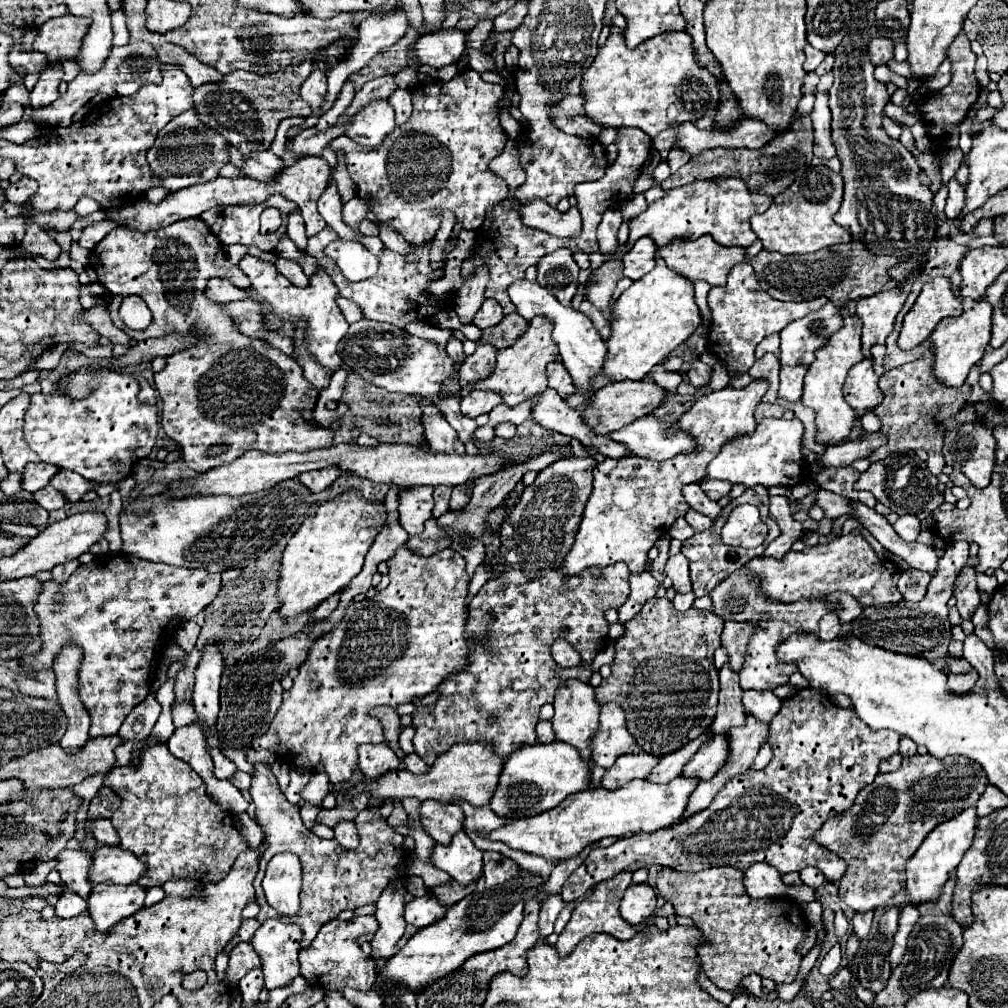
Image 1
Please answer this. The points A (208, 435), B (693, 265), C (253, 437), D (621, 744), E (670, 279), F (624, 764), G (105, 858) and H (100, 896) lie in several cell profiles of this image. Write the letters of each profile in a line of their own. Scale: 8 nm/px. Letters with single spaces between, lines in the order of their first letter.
A C
B
D
E
F
G
H

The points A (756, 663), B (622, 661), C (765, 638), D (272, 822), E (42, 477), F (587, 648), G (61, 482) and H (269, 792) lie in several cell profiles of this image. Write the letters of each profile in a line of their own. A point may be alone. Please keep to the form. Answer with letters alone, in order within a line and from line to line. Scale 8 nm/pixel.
A C
B
D H
E
F
G

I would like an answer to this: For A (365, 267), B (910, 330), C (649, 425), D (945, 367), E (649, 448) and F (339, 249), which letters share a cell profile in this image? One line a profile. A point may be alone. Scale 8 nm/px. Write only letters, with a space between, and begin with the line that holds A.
A F
B
C E
D

